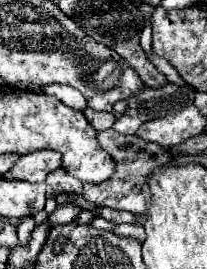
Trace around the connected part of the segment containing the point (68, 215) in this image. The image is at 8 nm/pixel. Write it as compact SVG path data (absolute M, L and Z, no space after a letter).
M66 202L66 204L60 204L50 216L48 216L48 222L50 224L70 224L70 222L76 222L76 218L80 216L82 208L76 206L74 202Z

